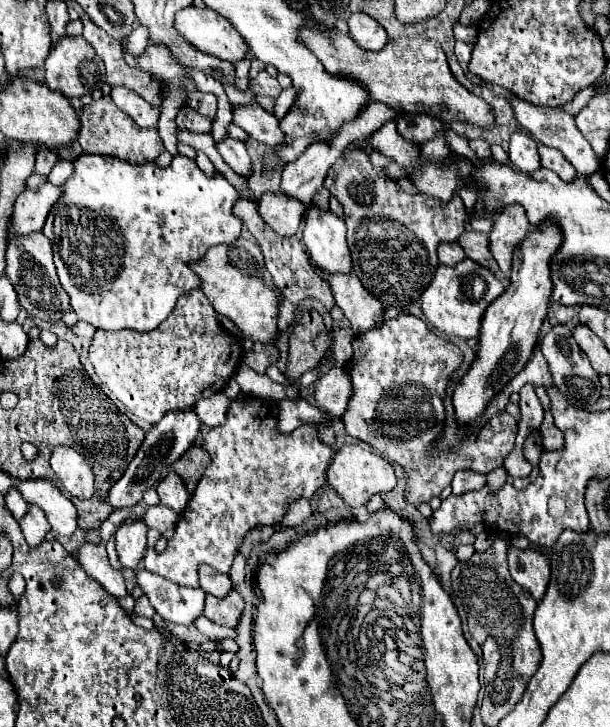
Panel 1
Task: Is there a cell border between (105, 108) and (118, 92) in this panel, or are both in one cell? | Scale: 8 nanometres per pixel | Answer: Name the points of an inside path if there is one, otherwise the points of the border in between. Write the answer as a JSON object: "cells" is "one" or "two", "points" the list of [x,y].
{"cells":"two","points":[[111,95],[114,102],[139,127],[158,129]]}

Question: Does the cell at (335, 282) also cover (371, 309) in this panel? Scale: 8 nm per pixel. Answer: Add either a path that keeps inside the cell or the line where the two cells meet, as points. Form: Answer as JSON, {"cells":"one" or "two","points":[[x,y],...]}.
{"cells":"one","points":[[356,291]]}

